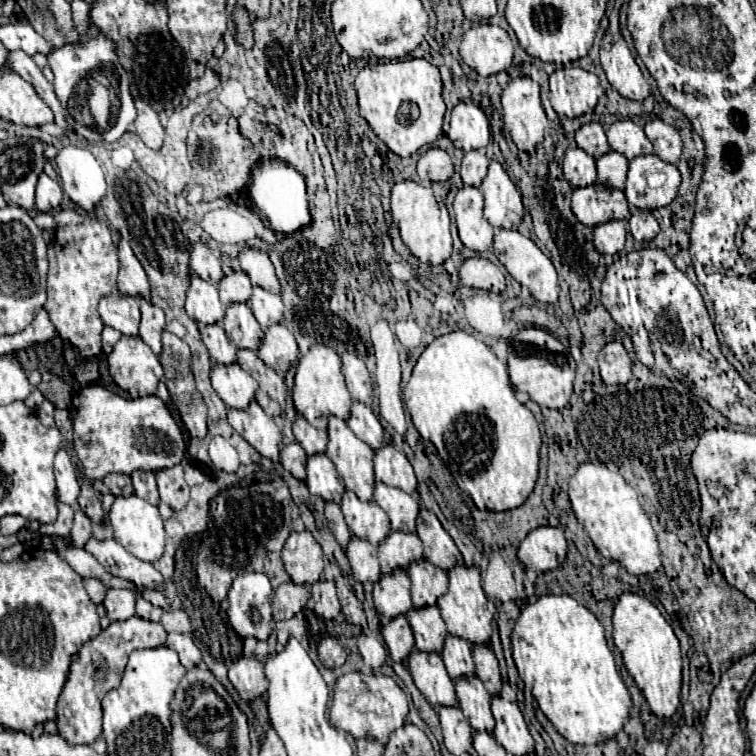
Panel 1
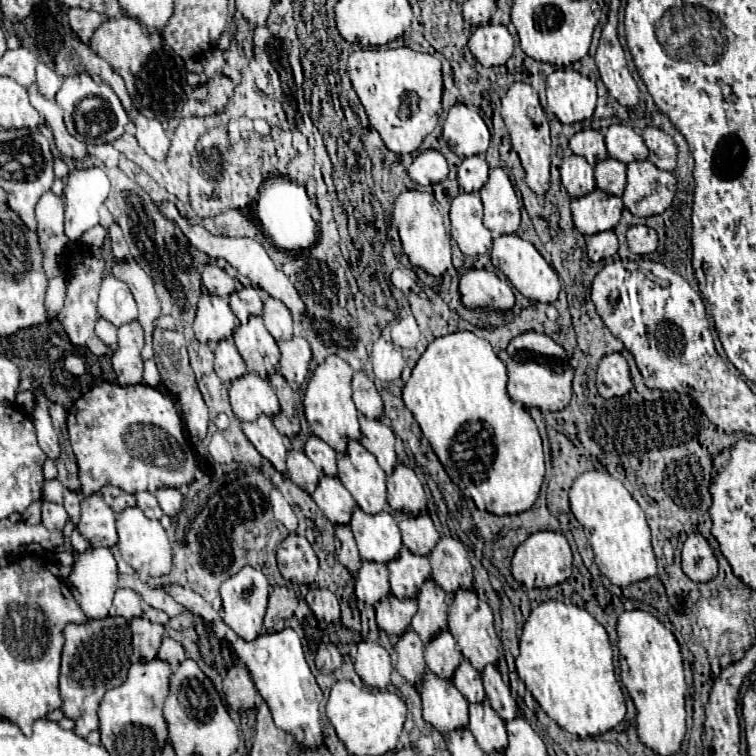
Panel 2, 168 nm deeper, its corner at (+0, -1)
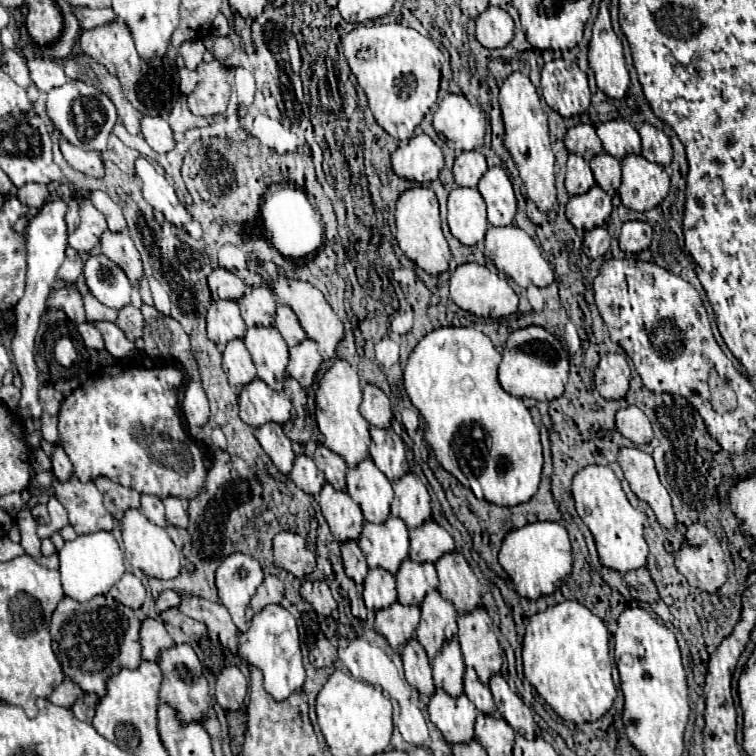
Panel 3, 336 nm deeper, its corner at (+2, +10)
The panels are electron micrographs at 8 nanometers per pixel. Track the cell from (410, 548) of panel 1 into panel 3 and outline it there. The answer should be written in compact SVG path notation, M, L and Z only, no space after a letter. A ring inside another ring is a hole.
M409 557L403 559L399 571L395 573L397 599L403 605L419 605L423 597L437 589L437 573L433 563L417 563Z

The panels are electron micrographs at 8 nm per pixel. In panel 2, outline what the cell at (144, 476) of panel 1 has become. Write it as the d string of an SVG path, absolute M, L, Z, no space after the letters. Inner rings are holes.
M137 492L135 498L137 498L137 506L143 510L143 514L145 514L147 518L151 518L151 520L161 520L163 512L161 512L161 508L159 508L159 502L157 502L155 494L151 494L151 492Z

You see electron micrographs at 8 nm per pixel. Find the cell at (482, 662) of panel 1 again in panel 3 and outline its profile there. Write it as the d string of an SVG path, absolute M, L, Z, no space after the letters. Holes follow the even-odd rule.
M493 675L489 681L489 687L493 691L495 697L495 709L503 715L503 719L521 735L525 737L533 737L535 735L535 721L533 721L533 713L531 709L521 701L521 697L517 697L507 681L501 675Z

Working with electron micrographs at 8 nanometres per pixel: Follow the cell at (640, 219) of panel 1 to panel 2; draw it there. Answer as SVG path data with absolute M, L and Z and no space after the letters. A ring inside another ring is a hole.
M631 226L627 232L627 244L633 254L651 254L657 248L657 232L649 226Z

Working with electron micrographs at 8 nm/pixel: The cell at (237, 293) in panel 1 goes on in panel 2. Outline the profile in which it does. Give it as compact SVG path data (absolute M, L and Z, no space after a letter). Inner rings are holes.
M241 288L229 296L229 304L233 314L239 320L247 320L249 316L261 316L263 314L263 302L259 298L259 292L255 288Z

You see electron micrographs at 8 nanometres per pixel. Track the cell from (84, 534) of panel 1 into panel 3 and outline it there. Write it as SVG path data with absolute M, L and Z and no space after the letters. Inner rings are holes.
M61 445L53 447L53 473L57 481L69 481L73 477L73 465Z

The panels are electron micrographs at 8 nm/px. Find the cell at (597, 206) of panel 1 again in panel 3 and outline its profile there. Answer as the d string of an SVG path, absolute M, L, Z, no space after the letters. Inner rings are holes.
M595 185L587 193L573 195L567 203L565 213L575 229L589 231L597 225L605 225L605 219L611 215L611 211L611 195L605 193L599 185Z

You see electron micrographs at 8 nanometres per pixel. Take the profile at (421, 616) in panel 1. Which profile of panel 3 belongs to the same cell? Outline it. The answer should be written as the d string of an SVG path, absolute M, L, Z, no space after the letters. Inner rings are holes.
M447 639L443 643L437 657L431 661L431 669L433 669L435 687L445 689L451 697L457 697L463 693L465 663L463 663L463 655L457 639Z

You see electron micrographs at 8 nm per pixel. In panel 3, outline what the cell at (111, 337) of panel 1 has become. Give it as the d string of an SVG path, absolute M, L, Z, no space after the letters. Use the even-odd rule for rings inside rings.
M87 293L83 301L85 301L85 313L89 321L115 321L117 319L117 309L109 309L101 305L91 293Z

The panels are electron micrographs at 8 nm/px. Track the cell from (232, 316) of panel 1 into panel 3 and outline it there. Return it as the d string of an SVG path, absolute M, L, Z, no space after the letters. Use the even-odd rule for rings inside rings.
M253 325L247 327L243 343L251 353L251 359L257 367L257 377L263 379L271 389L283 391L285 367L289 361L287 345L275 327Z

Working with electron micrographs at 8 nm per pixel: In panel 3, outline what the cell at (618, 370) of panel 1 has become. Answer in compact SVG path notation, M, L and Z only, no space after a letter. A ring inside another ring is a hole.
M607 353L601 357L595 371L595 387L605 399L613 401L625 397L629 381L631 381L631 371L623 355Z

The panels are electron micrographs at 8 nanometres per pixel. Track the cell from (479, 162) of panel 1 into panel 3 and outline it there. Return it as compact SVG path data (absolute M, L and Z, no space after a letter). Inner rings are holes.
M463 151L457 155L453 165L455 183L461 187L477 187L479 179L487 171L487 163L483 153L479 151Z

